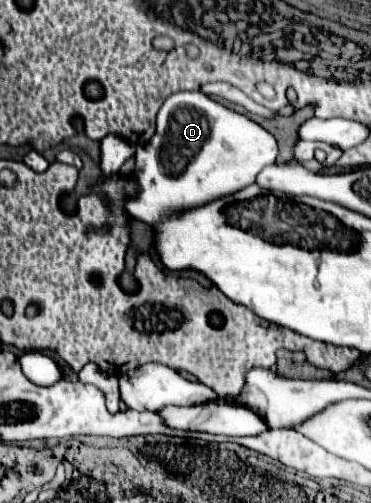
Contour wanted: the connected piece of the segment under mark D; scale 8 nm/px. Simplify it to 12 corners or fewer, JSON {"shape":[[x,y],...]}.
{"shape":[[174,93],[136,149],[144,223],[252,185],[276,139]]}

